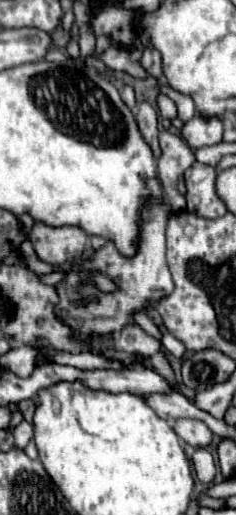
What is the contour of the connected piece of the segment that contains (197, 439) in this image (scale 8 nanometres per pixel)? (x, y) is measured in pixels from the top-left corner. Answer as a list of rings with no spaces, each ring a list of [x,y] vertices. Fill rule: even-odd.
[[[177,419],[175,433],[193,447],[207,447],[213,437],[209,427],[199,419]]]

